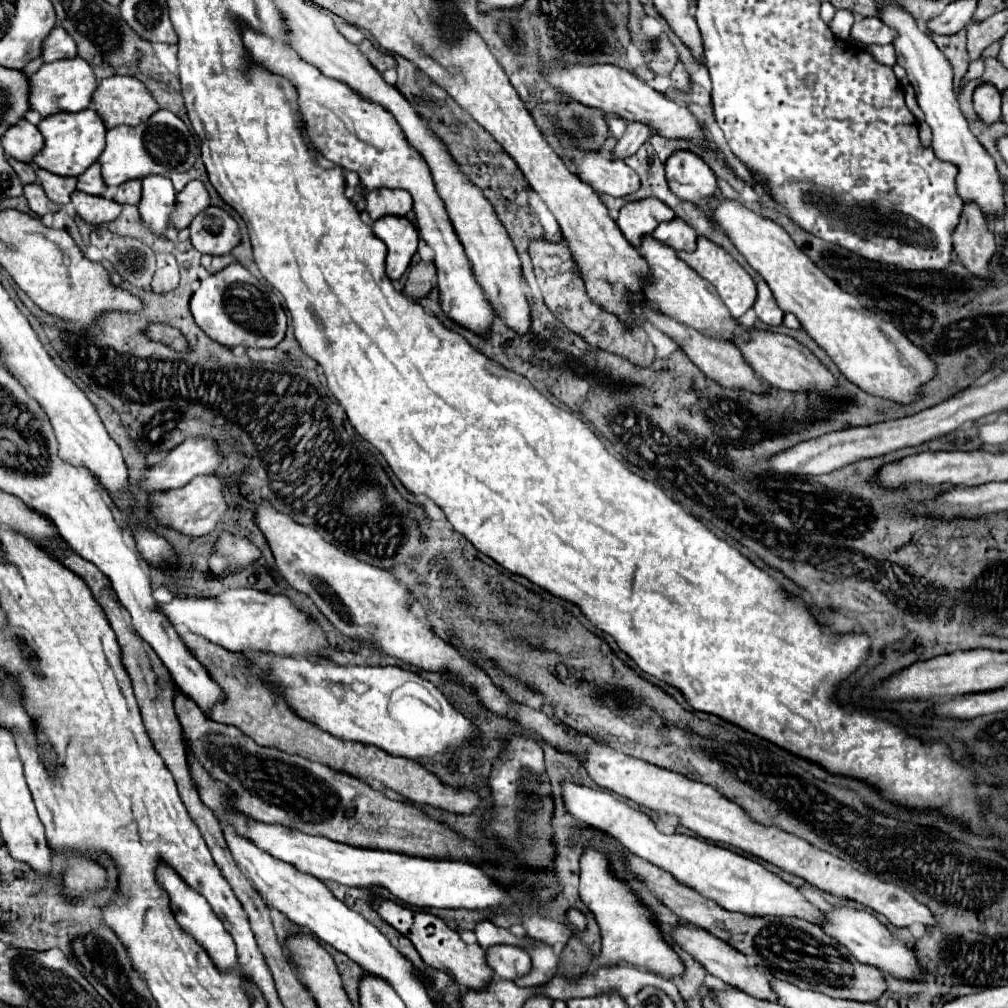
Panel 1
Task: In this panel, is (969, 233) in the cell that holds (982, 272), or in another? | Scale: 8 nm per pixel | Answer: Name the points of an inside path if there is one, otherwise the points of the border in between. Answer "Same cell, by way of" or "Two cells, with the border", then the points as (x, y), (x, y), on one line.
Same cell, by way of (971, 266)

